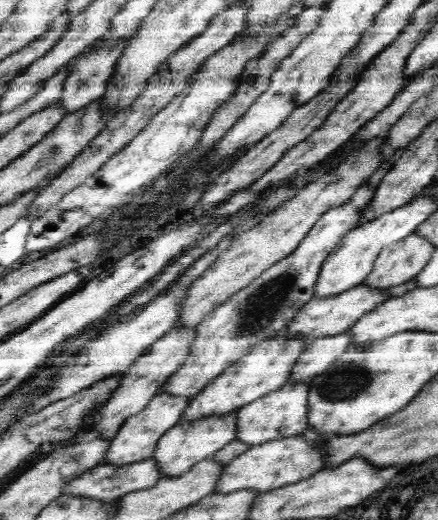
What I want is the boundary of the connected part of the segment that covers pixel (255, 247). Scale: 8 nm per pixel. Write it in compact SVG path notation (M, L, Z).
M385 135L375 137L363 149L341 163L340 167L333 169L329 175L307 185L299 195L295 195L295 199L285 202L279 210L267 214L259 225L239 234L229 247L216 257L215 263L207 268L201 277L197 277L189 284L185 299L182 299L180 314L177 315L177 327L195 328L210 311L226 303L229 297L233 297L235 293L253 283L271 265L279 263L280 259L288 256L298 243L301 243L321 215L333 206L344 204L353 195L353 191L377 170L381 163L380 147L384 139Z

